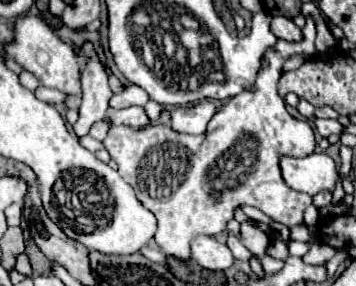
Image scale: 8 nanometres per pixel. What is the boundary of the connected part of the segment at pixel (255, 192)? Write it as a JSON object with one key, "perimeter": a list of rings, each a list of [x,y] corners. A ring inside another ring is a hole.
{"perimeter":[[[306,18],[306,25],[302,29],[304,38],[298,42],[286,42],[278,40],[276,46],[268,48],[256,78],[254,90],[244,90],[230,98],[228,104],[224,104],[216,116],[210,122],[210,136],[190,136],[172,130],[166,124],[148,124],[144,128],[130,128],[130,126],[114,126],[110,128],[104,148],[110,152],[112,160],[118,164],[118,174],[134,188],[138,200],[154,212],[158,218],[158,230],[156,230],[156,244],[166,256],[174,256],[182,262],[190,260],[190,242],[196,236],[218,236],[226,232],[226,224],[234,218],[236,208],[240,206],[254,206],[262,210],[272,220],[284,224],[284,226],[296,226],[302,224],[304,210],[312,204],[312,196],[304,192],[292,190],[280,172],[280,158],[282,156],[294,156],[304,158],[314,154],[316,140],[314,130],[306,120],[296,120],[288,110],[286,102],[280,98],[276,84],[282,76],[284,62],[294,54],[316,55],[315,39],[316,26],[312,18]]]}

